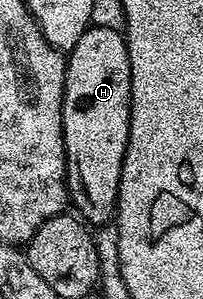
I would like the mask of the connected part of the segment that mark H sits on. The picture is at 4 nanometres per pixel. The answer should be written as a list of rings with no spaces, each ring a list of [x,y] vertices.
[[[108,26],[89,27],[84,34],[80,34],[80,42],[71,48],[66,56],[66,77],[64,78],[64,98],[62,99],[62,129],[64,130],[64,150],[66,151],[66,191],[71,205],[74,204],[77,215],[83,221],[94,226],[102,226],[106,220],[115,215],[118,202],[118,187],[120,186],[120,174],[124,166],[124,154],[128,146],[128,134],[130,133],[130,91],[132,90],[132,70],[130,69],[130,59],[128,58],[128,46],[126,38],[122,32],[112,30]]]

